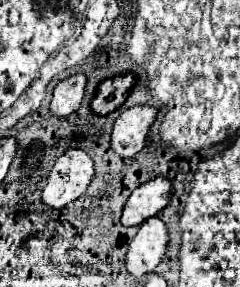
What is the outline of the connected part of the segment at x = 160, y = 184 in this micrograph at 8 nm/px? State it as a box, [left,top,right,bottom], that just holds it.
[120,176,172,226]

